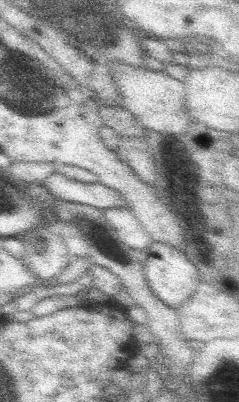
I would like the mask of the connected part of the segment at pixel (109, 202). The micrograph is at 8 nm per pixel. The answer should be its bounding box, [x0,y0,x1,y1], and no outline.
[44,172,128,211]

